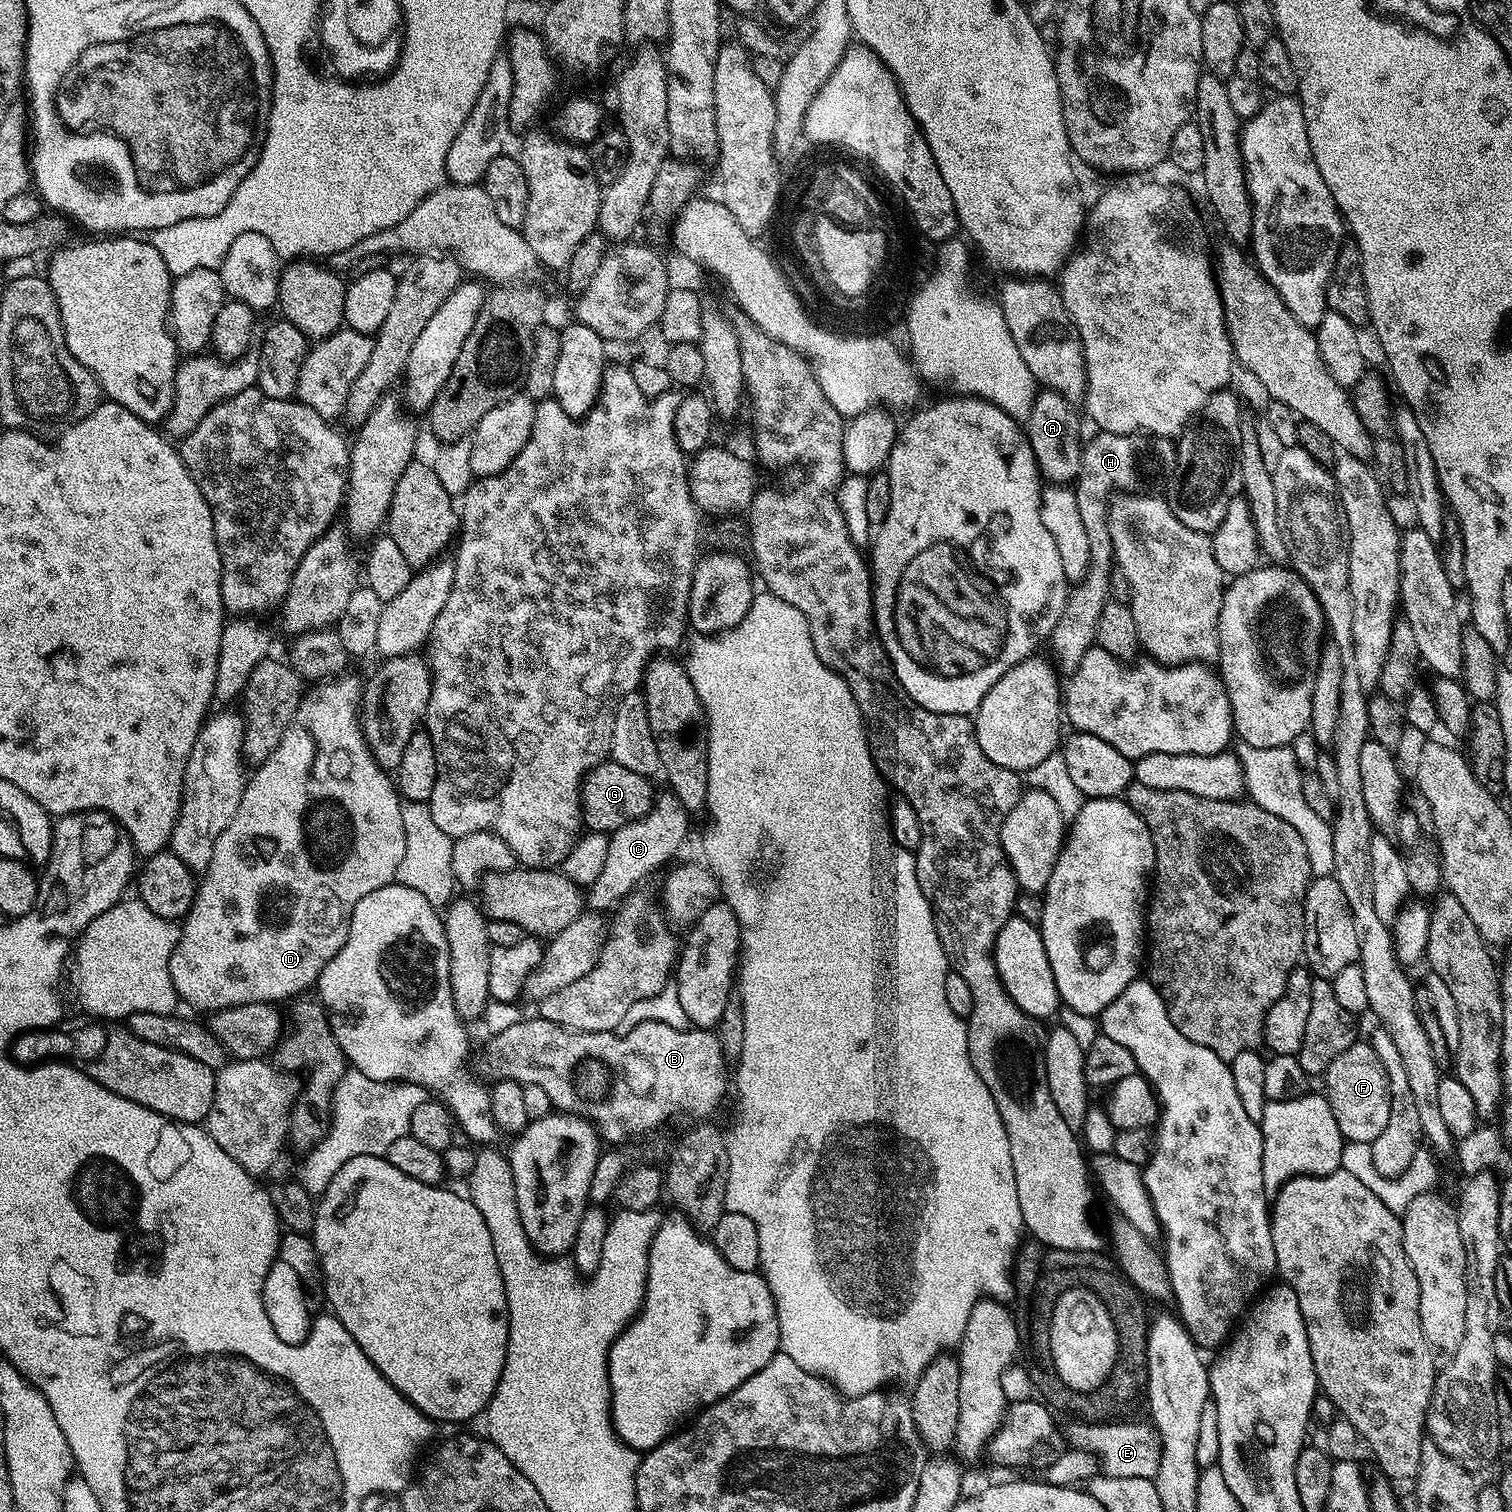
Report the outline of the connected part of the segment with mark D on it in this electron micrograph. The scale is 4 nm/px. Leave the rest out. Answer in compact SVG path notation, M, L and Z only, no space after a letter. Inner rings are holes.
M341 674L333 679L325 680L317 683L315 686L303 693L298 710L294 714L294 718L290 722L290 726L286 730L286 734L282 734L282 742L278 742L278 746L274 746L274 750L270 754L270 758L266 758L255 769L256 772L247 777L244 793L240 799L238 810L234 814L234 818L230 822L230 826L226 826L226 830L222 830L222 834L218 834L218 842L214 842L214 854L208 863L208 869L202 874L202 879L199 881L196 889L196 897L192 903L192 909L188 911L188 915L182 921L180 928L180 941L176 943L176 949L170 960L170 978L174 982L174 990L177 997L181 1001L184 1000L192 1008L197 1008L203 1014L215 1014L226 1010L227 1008L237 1008L238 1006L246 1006L247 1004L271 1004L273 1002L287 1001L289 998L296 998L305 990L311 989L315 985L316 980L320 977L320 971L326 966L326 962L330 962L338 954L338 950L342 950L342 946L348 937L350 930L350 922L354 914L354 906L358 906L358 902L362 902L362 898L366 898L366 894L370 894L374 890L378 890L382 886L393 883L396 878L396 871L402 862L402 854L406 854L406 830L402 828L402 810L400 805L402 797L394 783L393 777L389 775L385 769L380 767L380 763L372 756L372 751L369 750L368 744L364 741L364 732L360 729L360 694L362 691L361 677L348 676L349 674Z

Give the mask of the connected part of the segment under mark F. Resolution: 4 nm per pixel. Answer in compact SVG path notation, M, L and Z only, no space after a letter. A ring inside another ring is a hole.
M1357 1042L1342 1050L1342 1054L1338 1054L1334 1062L1330 1062L1322 1083L1328 1087L1326 1099L1345 1141L1371 1144L1378 1138L1378 1134L1382 1134L1390 1118L1390 1090L1386 1070L1378 1054L1374 1054L1371 1043Z

